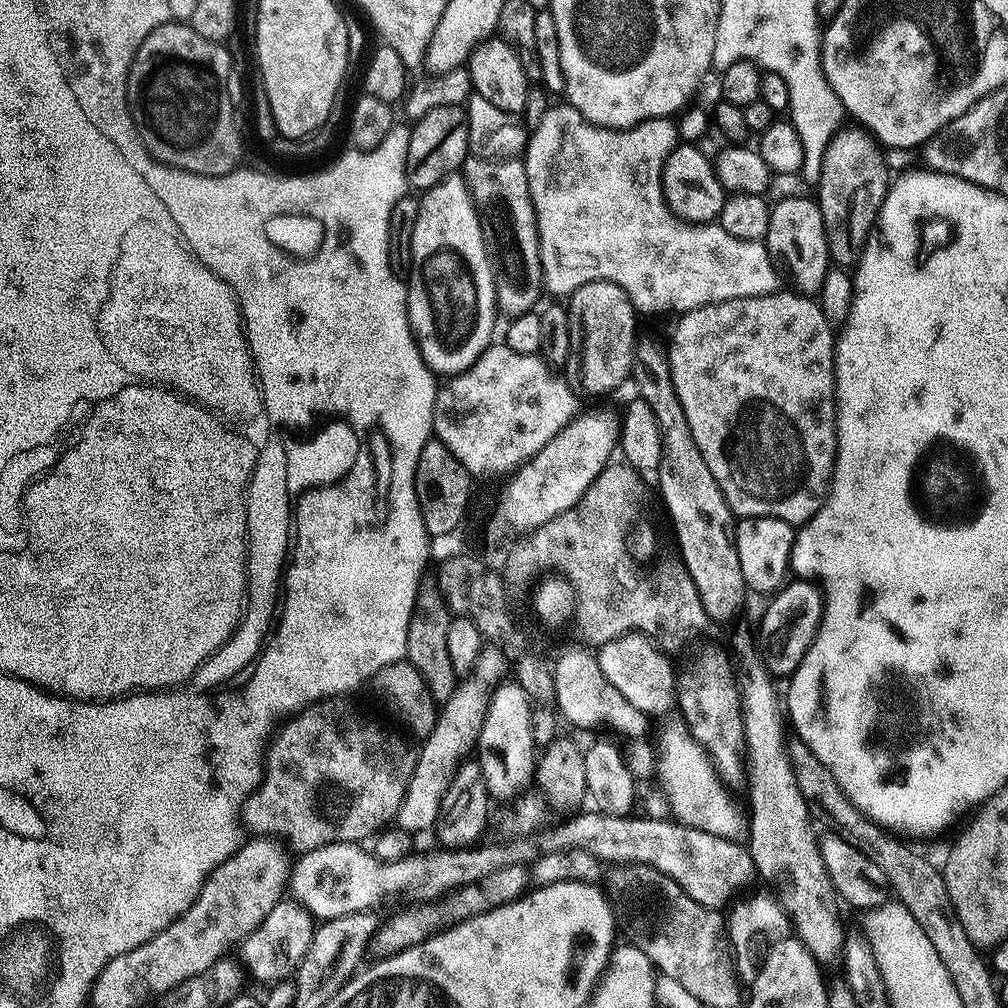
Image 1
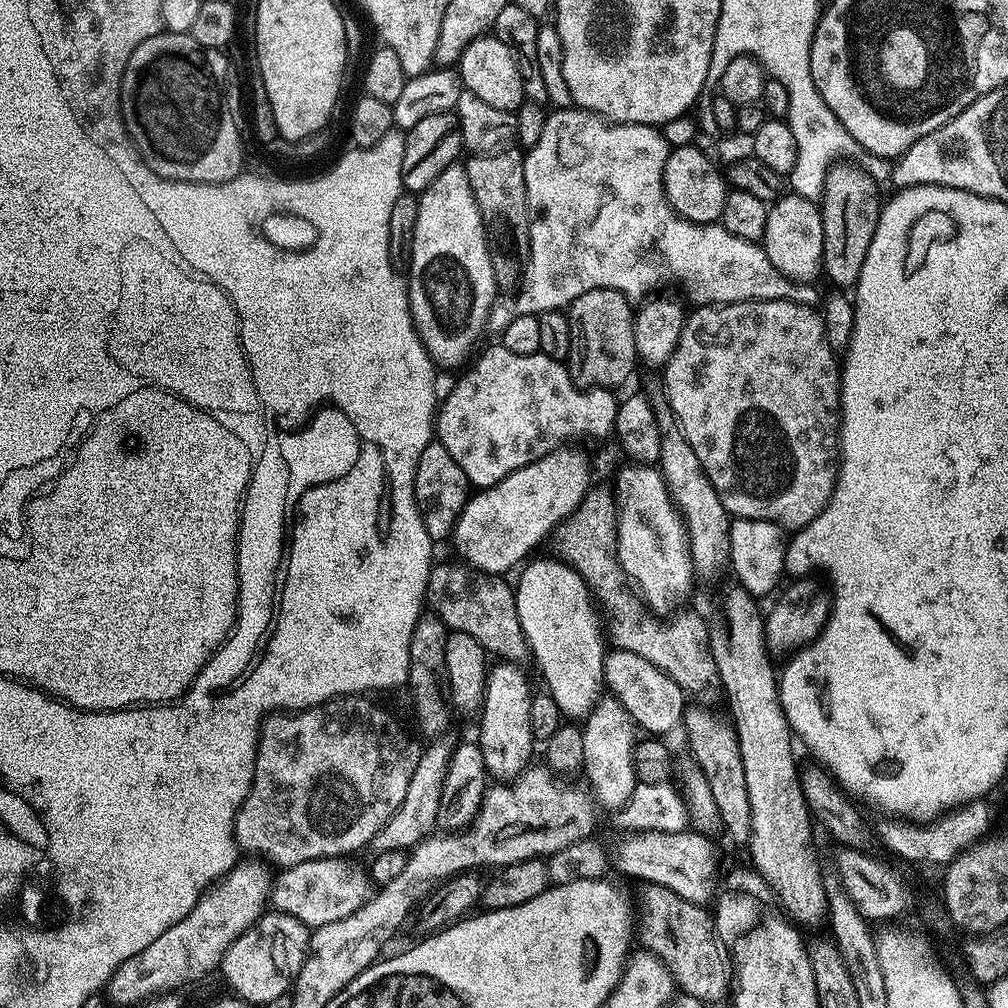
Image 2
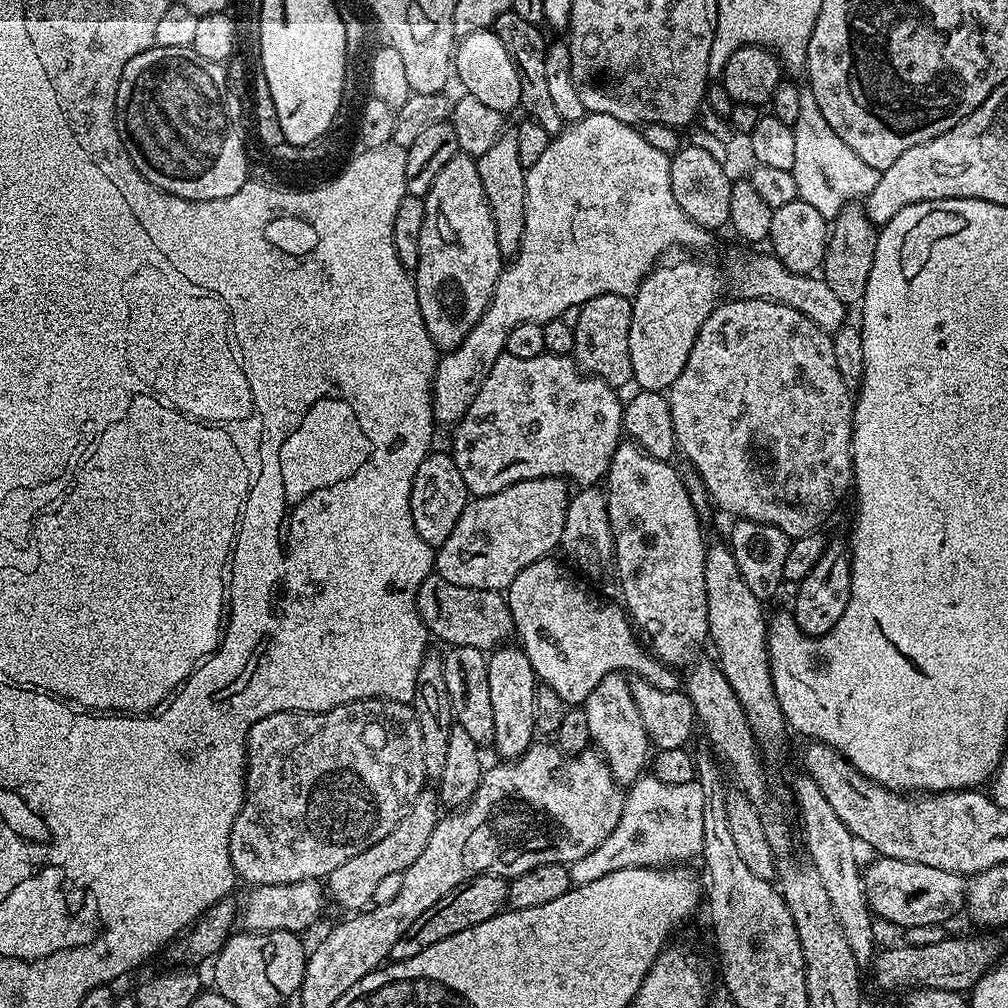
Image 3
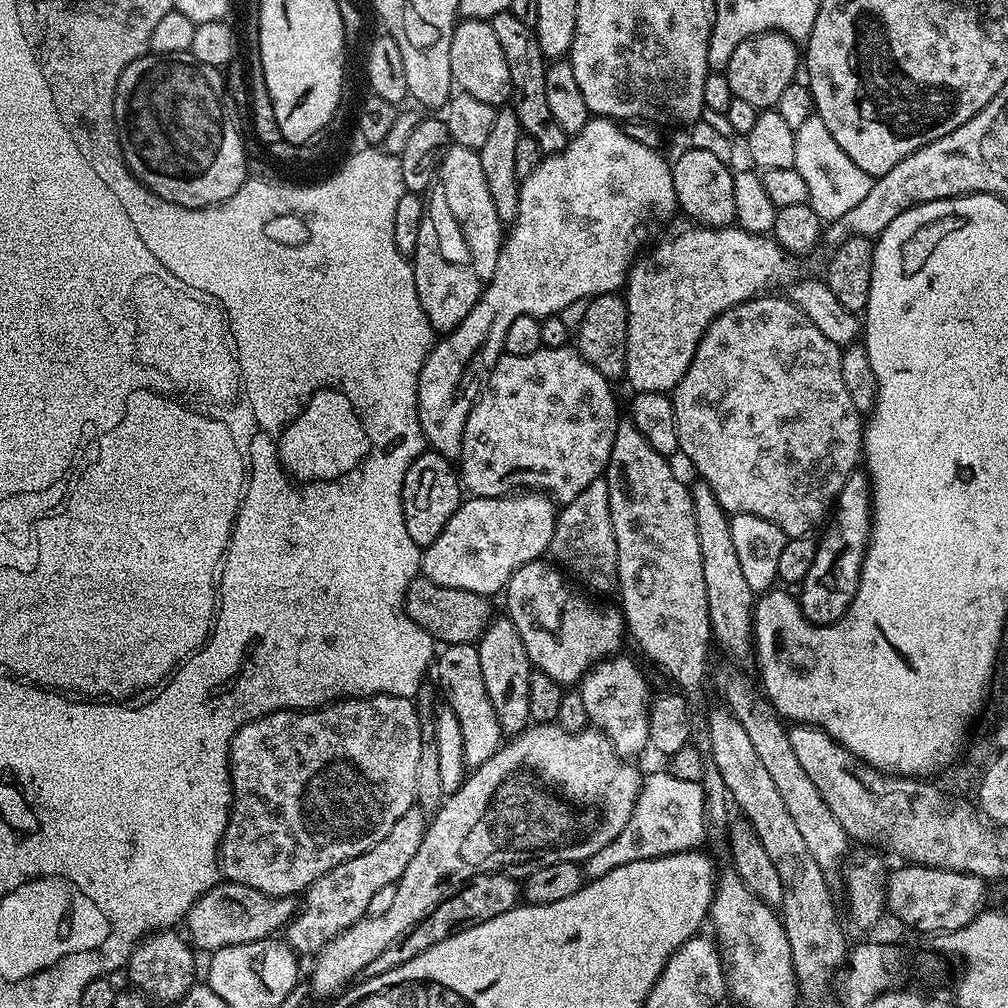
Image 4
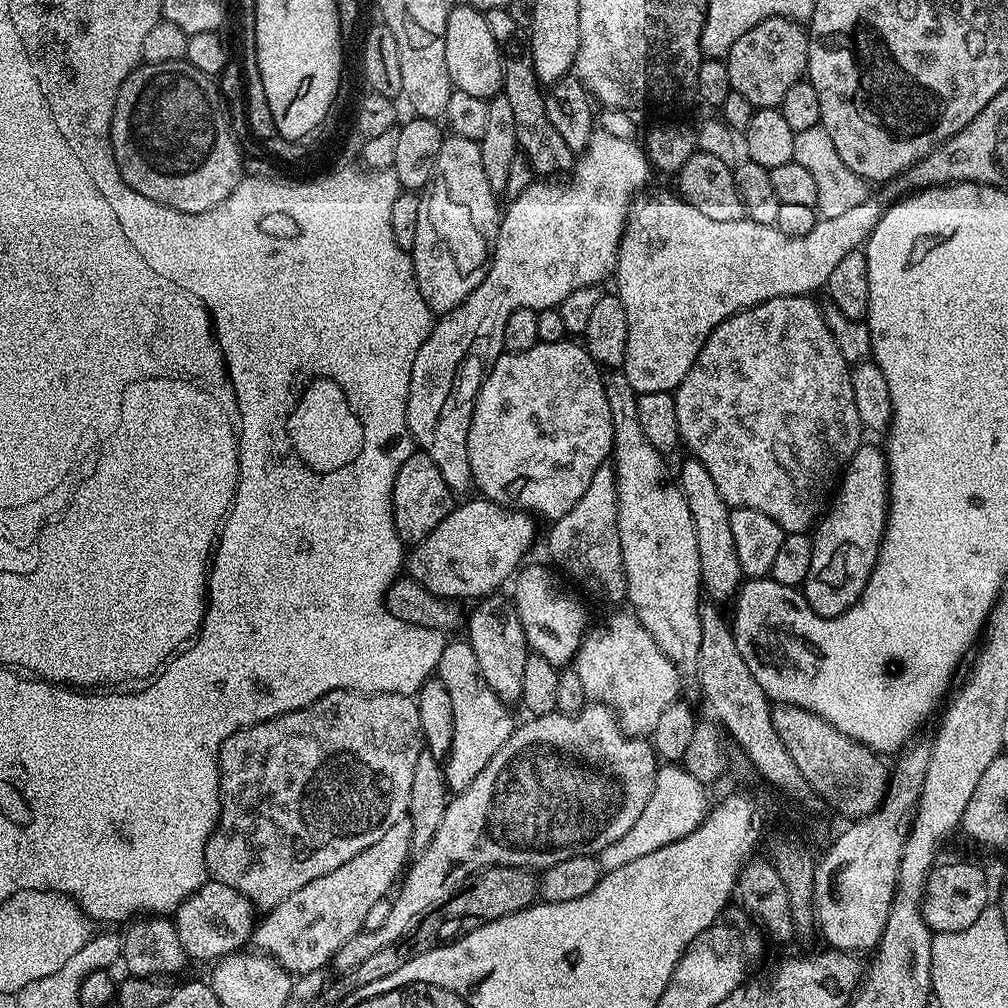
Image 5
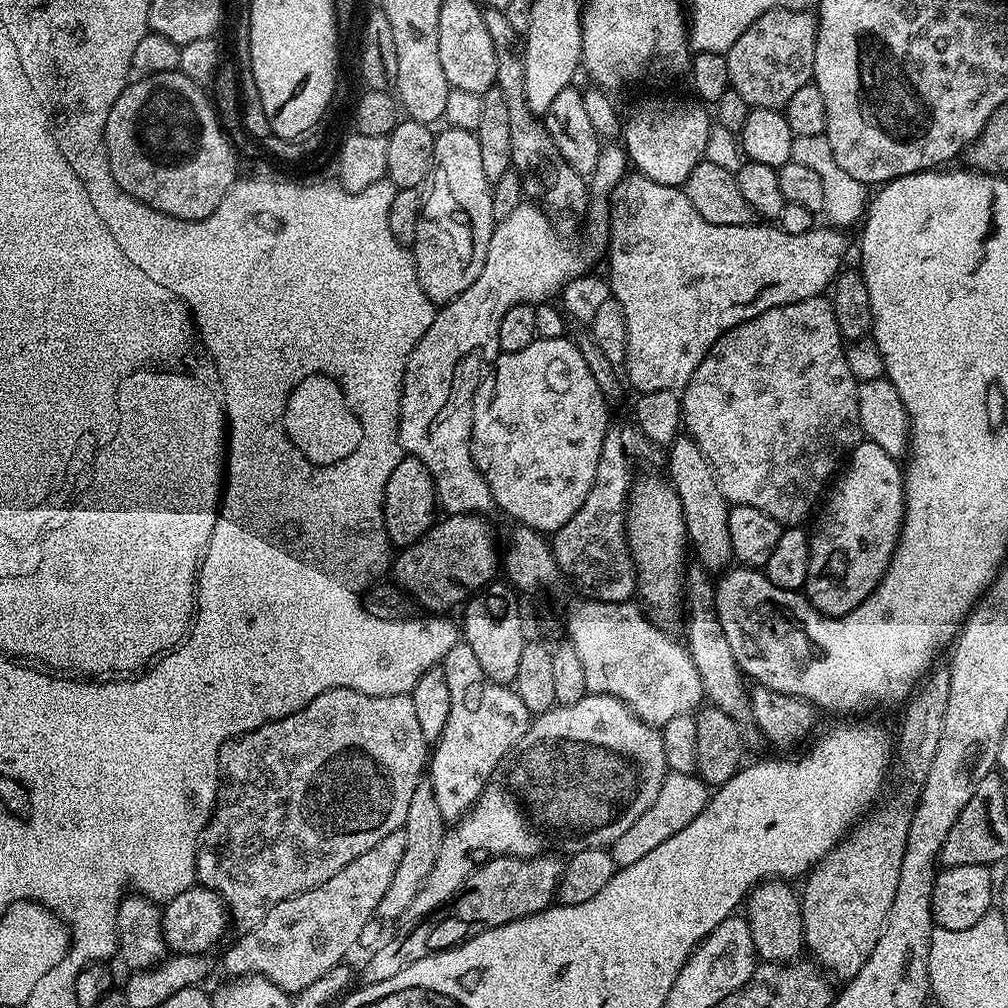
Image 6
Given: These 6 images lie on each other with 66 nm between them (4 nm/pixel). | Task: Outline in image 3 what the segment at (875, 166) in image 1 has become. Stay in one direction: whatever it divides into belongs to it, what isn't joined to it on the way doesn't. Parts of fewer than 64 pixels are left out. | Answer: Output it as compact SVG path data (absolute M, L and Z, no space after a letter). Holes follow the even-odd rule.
M849 202L831 221L828 233L828 248L824 252L822 275L830 290L845 306L859 305L866 294L866 283L870 278L870 266L874 266L877 225L864 212L863 203Z

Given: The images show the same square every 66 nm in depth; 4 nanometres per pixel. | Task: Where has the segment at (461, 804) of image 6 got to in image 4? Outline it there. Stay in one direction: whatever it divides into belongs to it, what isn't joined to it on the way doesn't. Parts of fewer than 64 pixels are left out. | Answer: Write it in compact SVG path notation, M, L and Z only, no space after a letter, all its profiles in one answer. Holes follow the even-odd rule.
M449 644L439 649L434 660L434 676L444 691L443 699L458 714L462 726L462 754L469 769L482 766L502 746L498 714L490 702L486 682L482 682L482 662L478 662L476 644Z

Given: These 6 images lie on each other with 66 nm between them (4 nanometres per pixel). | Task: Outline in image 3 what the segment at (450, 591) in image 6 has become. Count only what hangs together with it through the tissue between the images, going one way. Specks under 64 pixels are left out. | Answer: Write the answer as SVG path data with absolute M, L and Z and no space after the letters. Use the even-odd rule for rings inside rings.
M542 476L519 480L489 496L469 499L454 530L450 530L450 538L446 538L446 542L435 549L435 575L446 578L448 582L471 588L507 589L523 567L557 551L566 522L566 510L570 499L568 488L570 489L570 484L567 479Z

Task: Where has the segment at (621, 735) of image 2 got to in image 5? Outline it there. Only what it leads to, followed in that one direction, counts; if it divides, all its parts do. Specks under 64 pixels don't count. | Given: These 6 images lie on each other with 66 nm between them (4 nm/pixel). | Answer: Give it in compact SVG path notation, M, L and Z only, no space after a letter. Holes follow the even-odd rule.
M628 610L614 613L605 624L593 627L584 636L574 667L589 701L612 709L620 721L620 729L629 736L647 737L658 726L658 718L662 718L666 706L677 703L682 696L680 671L658 650L658 642L646 634L642 622Z

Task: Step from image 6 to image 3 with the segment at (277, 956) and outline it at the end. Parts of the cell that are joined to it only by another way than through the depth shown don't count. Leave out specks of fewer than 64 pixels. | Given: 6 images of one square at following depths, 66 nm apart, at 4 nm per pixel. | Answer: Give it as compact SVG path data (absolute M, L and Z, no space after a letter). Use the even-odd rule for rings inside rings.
M431 790L420 792L408 807L408 813L401 818L398 826L394 826L394 830L390 830L390 834L386 834L386 838L374 842L374 846L366 846L366 850L354 854L354 858L346 858L338 870L327 876L326 892L331 903L333 900L340 908L352 908L348 910L367 909L373 903L372 895L387 876L399 877L409 864L418 862L418 854L426 850L426 842L430 842L430 834L434 834L434 826L441 816L437 793Z

